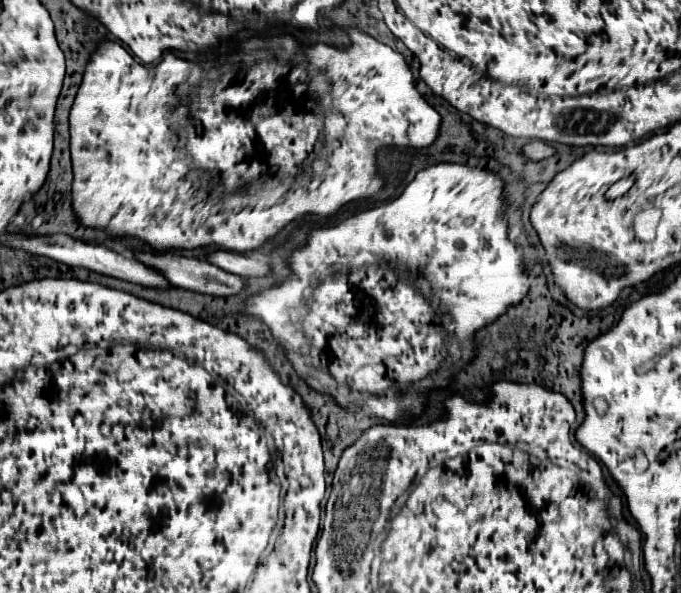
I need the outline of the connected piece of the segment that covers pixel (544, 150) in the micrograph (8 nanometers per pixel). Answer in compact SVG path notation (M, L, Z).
M531 141L531 143L527 143L523 147L523 153L525 153L525 157L529 157L533 161L541 161L541 159L547 159L547 157L555 155L557 149L547 145L547 143L543 143L543 141Z

